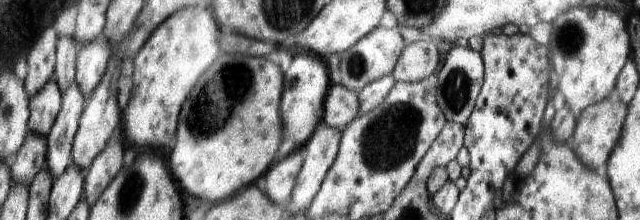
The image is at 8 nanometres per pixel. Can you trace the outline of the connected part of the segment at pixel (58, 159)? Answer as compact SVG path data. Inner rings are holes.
M78 81L72 84L64 96L60 116L48 137L48 168L52 170L54 178L62 178L74 162L75 140L86 108L86 99Z

